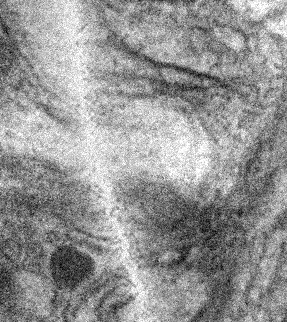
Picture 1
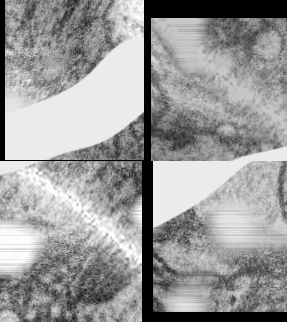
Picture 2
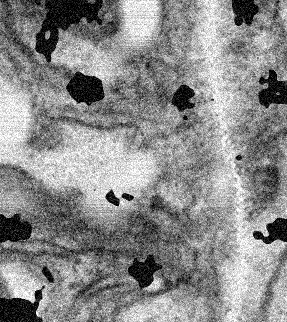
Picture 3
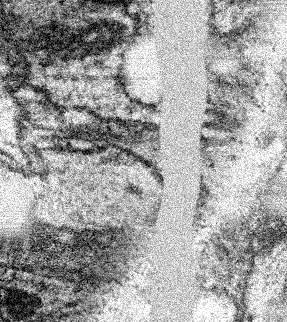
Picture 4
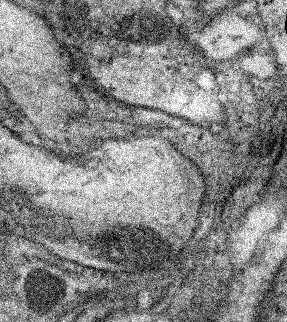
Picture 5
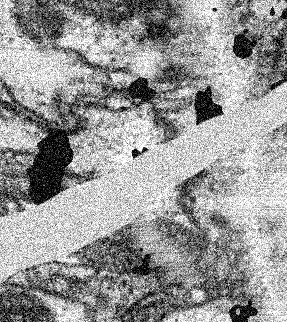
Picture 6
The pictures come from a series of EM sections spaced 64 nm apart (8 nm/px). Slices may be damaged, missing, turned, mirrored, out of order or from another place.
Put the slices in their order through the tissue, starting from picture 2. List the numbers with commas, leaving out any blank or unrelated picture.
2, 3, 6, 4, 1, 5

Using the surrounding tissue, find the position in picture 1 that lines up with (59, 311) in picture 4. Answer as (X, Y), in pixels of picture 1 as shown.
(109, 273)

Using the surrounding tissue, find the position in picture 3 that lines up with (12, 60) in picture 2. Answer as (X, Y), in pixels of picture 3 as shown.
(168, 64)

